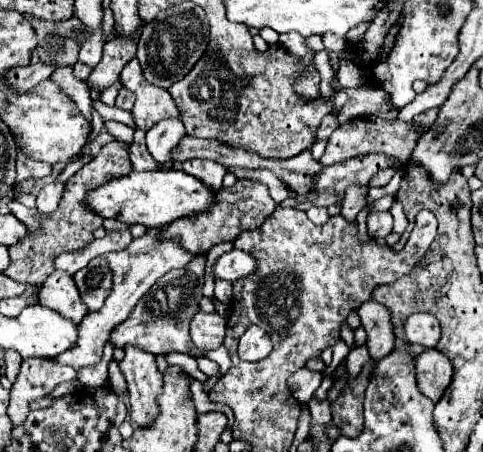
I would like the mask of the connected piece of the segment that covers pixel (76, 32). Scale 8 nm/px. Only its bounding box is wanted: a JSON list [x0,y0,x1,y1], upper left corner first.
[29,17,89,67]

